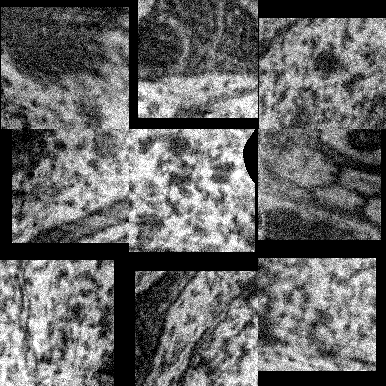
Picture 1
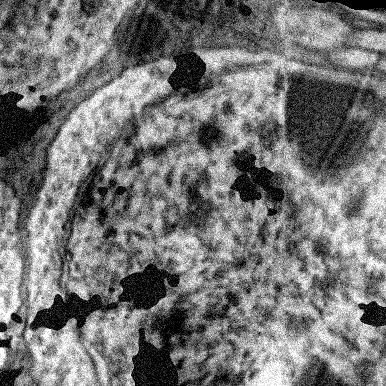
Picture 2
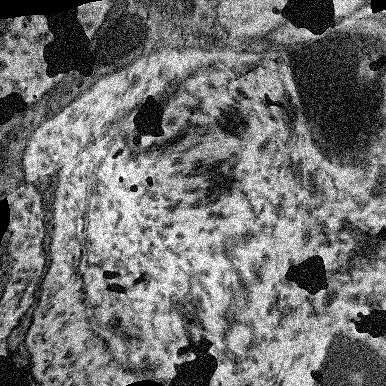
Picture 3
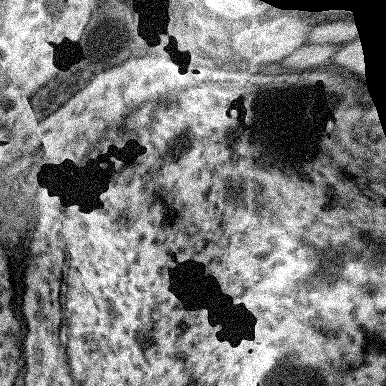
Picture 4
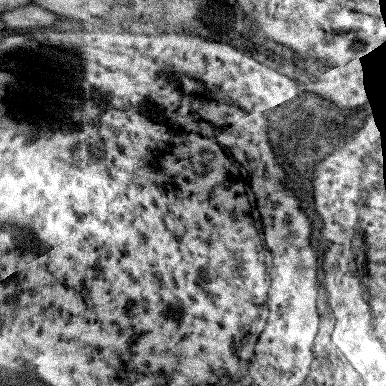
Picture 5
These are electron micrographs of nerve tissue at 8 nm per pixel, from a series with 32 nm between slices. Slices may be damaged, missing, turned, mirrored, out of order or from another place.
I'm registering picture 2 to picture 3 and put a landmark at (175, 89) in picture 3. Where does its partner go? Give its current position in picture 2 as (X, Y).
(209, 82)

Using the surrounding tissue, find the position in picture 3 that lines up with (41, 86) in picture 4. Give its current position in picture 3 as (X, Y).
(42, 92)

